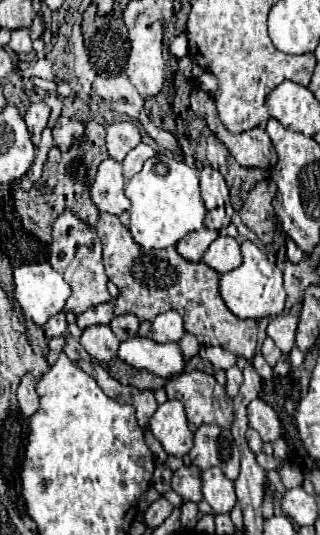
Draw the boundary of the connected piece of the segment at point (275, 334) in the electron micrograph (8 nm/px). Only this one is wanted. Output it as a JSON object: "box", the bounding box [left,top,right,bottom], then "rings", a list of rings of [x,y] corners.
{"box":[267,303,301,355],"rings":[[[301,303],[293,305],[289,315],[277,315],[269,321],[267,335],[275,341],[275,345],[281,349],[283,355],[289,355],[289,351],[295,345],[295,329],[299,323],[299,313],[301,313]]]}

